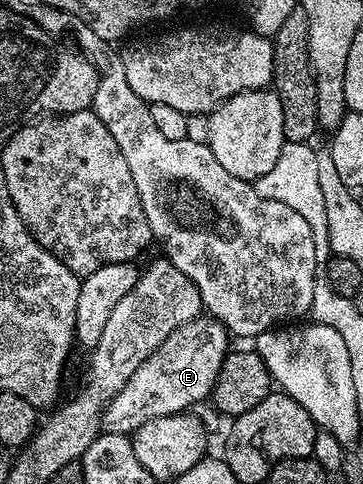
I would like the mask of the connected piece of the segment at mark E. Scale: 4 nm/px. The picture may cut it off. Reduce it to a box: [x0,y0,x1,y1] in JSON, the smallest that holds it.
[101,316,229,435]

